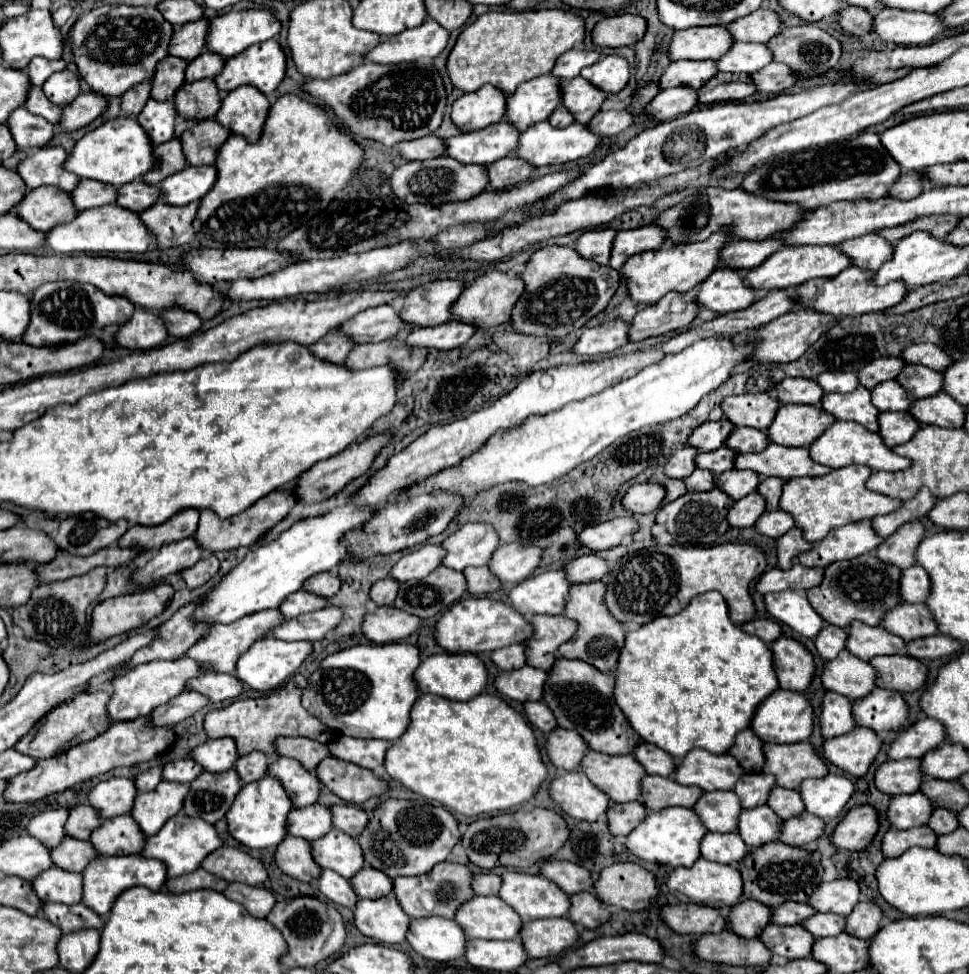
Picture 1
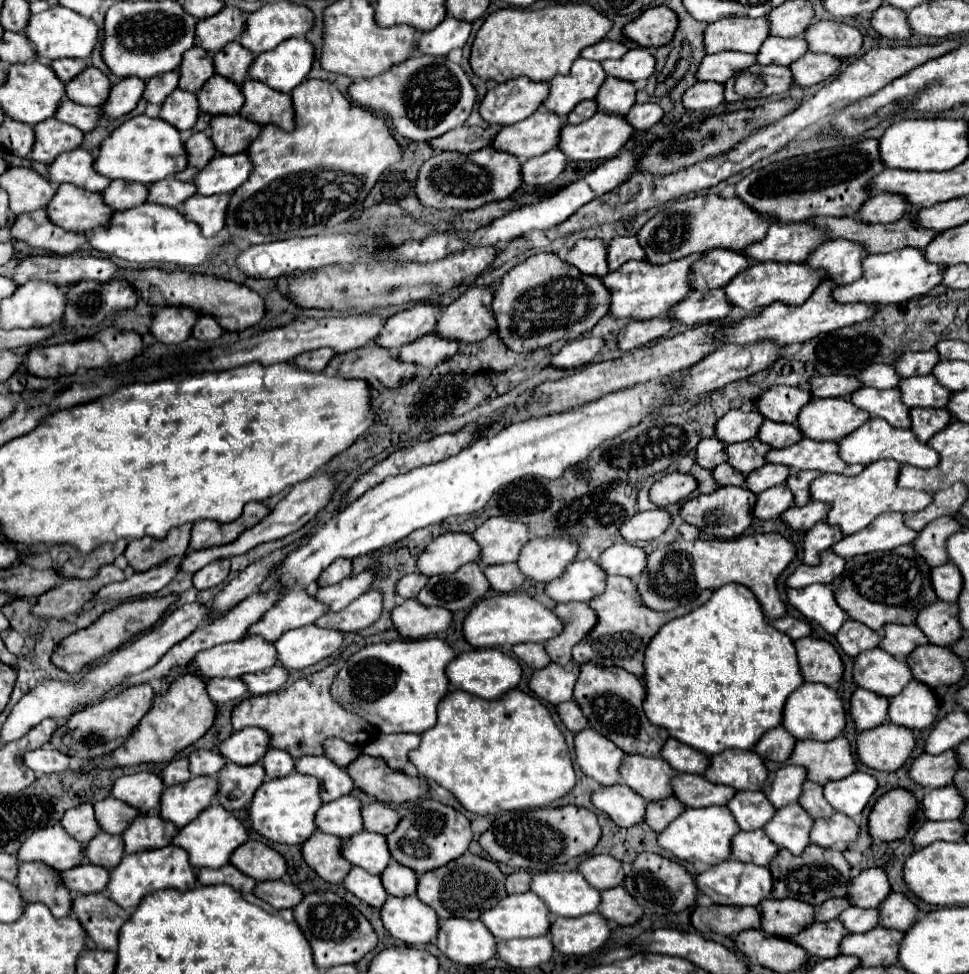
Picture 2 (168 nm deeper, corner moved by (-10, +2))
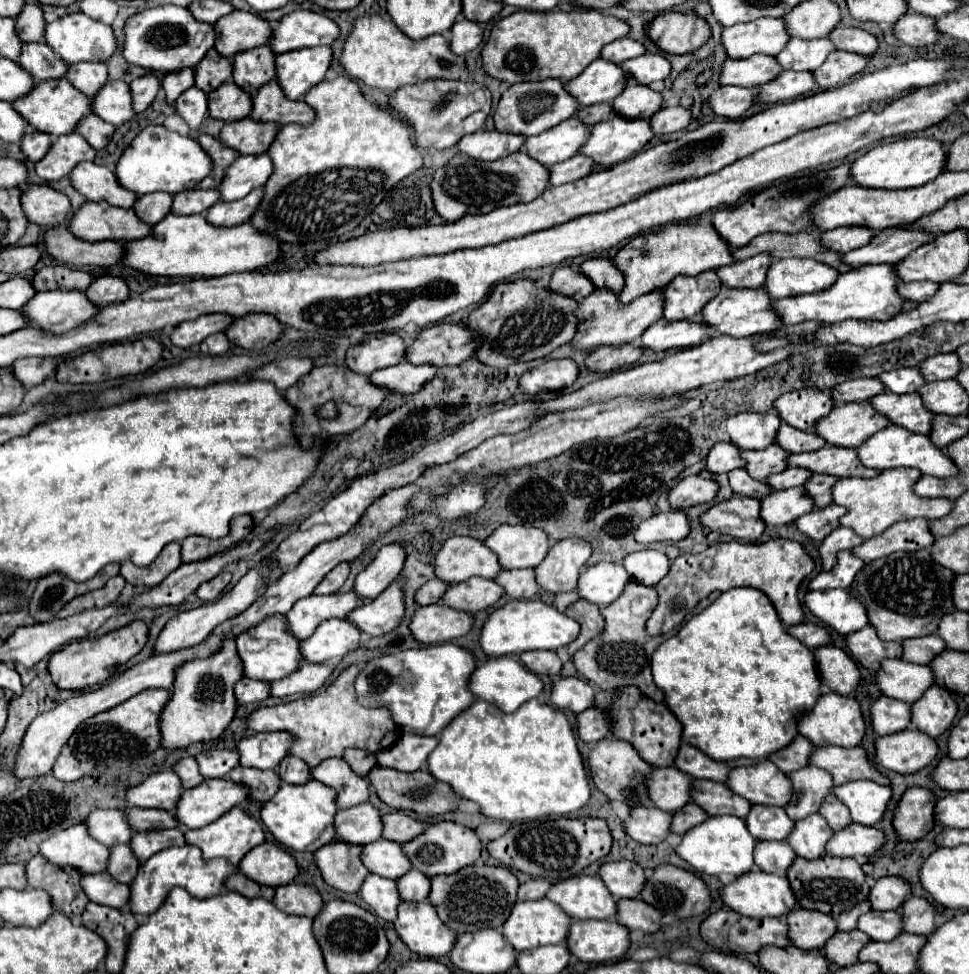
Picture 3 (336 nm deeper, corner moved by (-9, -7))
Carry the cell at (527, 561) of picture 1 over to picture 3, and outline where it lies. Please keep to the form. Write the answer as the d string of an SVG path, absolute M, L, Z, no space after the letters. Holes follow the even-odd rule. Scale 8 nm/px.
M561 539L535 567L535 579L547 593L573 591L577 577L591 555L591 545L583 539Z

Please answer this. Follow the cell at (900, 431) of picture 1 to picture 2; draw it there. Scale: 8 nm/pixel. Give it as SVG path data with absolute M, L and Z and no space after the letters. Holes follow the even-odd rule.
M912 408L912 432L922 442L928 442L936 432L944 430L952 422L952 414L946 408Z

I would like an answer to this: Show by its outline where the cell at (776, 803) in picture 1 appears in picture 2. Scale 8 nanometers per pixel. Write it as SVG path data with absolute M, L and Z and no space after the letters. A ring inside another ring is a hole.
M806 782L804 784L804 792L800 796L800 804L808 810L808 814L818 820L818 818L828 818L832 816L836 810L828 804L828 800L822 794L822 786L816 782Z

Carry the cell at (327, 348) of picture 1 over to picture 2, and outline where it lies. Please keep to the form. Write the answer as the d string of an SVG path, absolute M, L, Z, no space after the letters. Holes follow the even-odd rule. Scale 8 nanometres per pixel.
M320 348L320 350L312 350L312 352L304 352L300 358L294 358L292 364L300 366L300 370L306 372L324 372L324 366L328 364L328 360L334 356L336 352L330 348Z

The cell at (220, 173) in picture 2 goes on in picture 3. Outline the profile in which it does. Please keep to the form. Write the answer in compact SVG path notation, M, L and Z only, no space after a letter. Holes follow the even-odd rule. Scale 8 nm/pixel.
M239 155L227 169L217 191L221 201L237 201L251 189L263 187L271 175L271 159L267 155Z

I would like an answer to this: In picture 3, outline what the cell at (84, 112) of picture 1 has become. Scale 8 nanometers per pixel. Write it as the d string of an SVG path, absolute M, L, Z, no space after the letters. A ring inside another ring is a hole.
M145 75L135 79L131 85L131 99L133 99L133 111L139 115L143 113L155 99L157 91L159 91L159 79L155 75Z

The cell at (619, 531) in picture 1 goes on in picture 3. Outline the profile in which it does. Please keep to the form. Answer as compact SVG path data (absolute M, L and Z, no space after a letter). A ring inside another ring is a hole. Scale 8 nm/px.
M683 511L655 513L645 519L635 531L637 543L657 543L657 541L681 541L689 533L689 521Z

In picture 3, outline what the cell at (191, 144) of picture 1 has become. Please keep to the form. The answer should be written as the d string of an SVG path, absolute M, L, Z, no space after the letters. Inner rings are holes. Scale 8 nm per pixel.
M247 117L247 119L225 123L219 139L223 145L231 147L241 155L257 155L269 149L277 129L279 125L259 125Z

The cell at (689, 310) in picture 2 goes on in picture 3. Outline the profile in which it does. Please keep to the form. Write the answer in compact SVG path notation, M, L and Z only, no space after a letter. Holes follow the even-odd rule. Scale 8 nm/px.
M663 317L641 335L641 343L653 351L693 347L705 339L705 331L709 331L709 327L703 321L669 321Z

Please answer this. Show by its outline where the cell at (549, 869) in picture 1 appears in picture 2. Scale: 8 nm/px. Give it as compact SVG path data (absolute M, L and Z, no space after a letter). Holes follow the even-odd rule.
M592 856L586 858L578 868L584 878L598 890L608 890L614 886L620 886L624 882L624 870L622 862L618 862L612 856Z

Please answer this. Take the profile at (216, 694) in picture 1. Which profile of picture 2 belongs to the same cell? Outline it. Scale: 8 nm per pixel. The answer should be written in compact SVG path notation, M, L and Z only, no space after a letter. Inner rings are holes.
M274 664L268 670L254 672L254 674L244 674L242 680L246 682L250 694L272 694L288 682L288 676L290 676L288 670L280 668L280 664Z

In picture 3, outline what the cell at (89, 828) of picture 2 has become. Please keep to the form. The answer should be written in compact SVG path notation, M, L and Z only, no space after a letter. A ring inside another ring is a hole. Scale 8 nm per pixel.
M95 809L93 813L87 815L87 819L83 821L83 825L87 827L89 835L99 841L101 845L113 847L119 843L129 843L133 831L127 825L123 813L119 809Z

